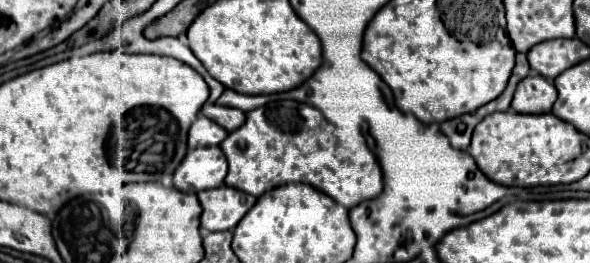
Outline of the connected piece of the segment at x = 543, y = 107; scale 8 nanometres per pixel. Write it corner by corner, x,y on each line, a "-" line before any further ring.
528,75
516,87
512,109
518,113
548,113
556,101
556,87
540,75

